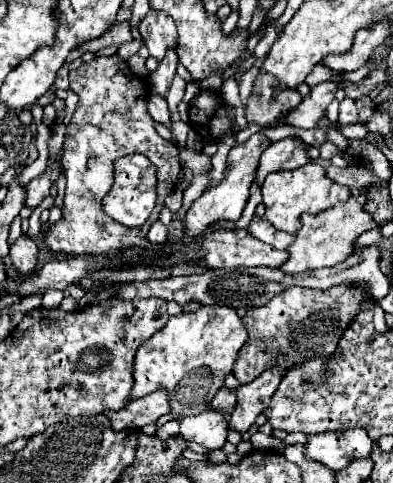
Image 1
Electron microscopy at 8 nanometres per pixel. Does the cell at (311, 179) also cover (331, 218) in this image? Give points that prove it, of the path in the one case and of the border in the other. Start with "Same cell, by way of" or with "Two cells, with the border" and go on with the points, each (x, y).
Two cells, with the border (295, 234), (301, 229), (301, 216), (304, 213), (315, 215), (324, 212), (326, 209), (334, 207), (337, 203), (347, 201), (351, 196)

